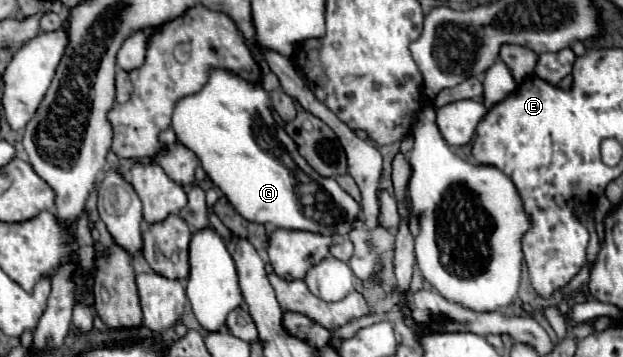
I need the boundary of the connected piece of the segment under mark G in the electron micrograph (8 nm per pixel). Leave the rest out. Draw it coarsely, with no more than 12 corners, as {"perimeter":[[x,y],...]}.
{"perimeter":[[212,68],[172,130],[258,224],[346,236],[360,216],[272,116]]}

